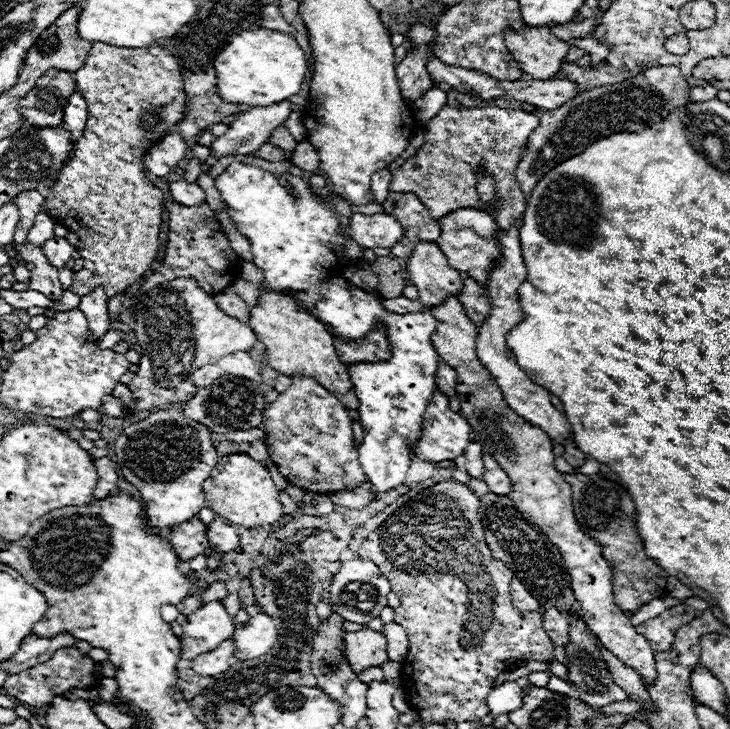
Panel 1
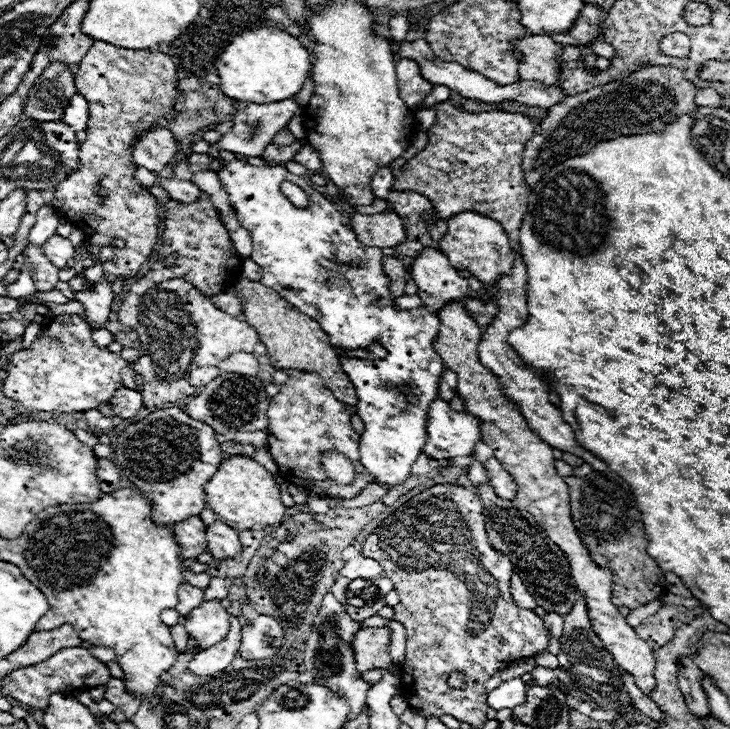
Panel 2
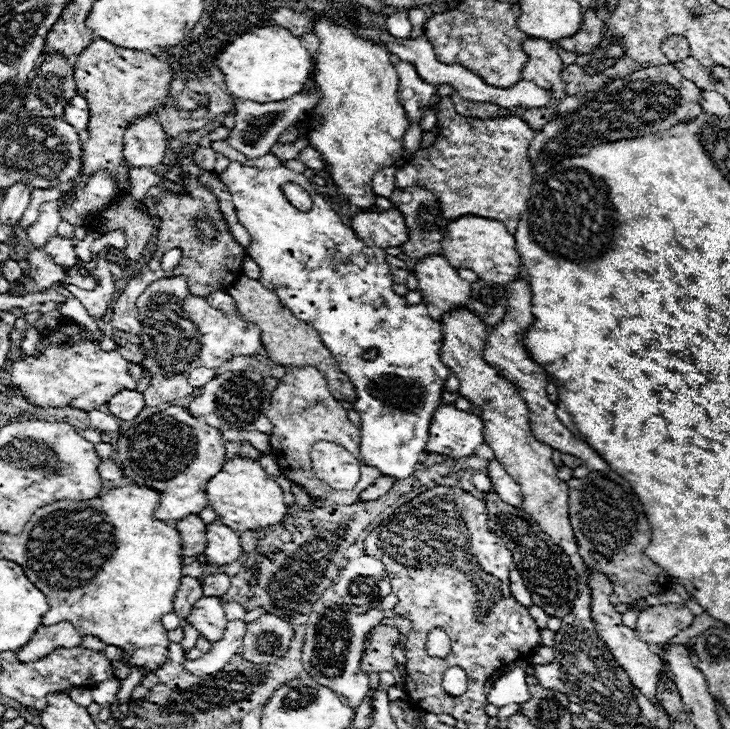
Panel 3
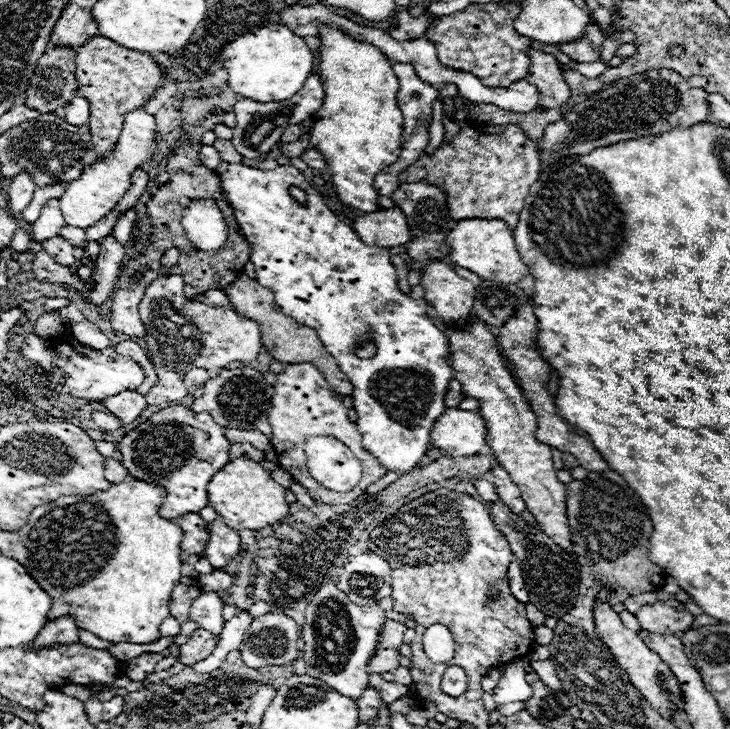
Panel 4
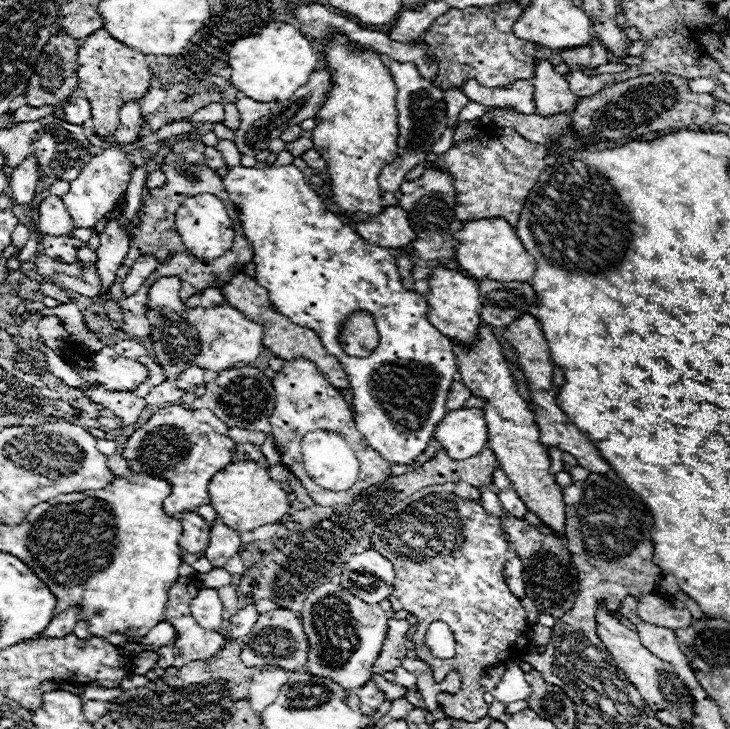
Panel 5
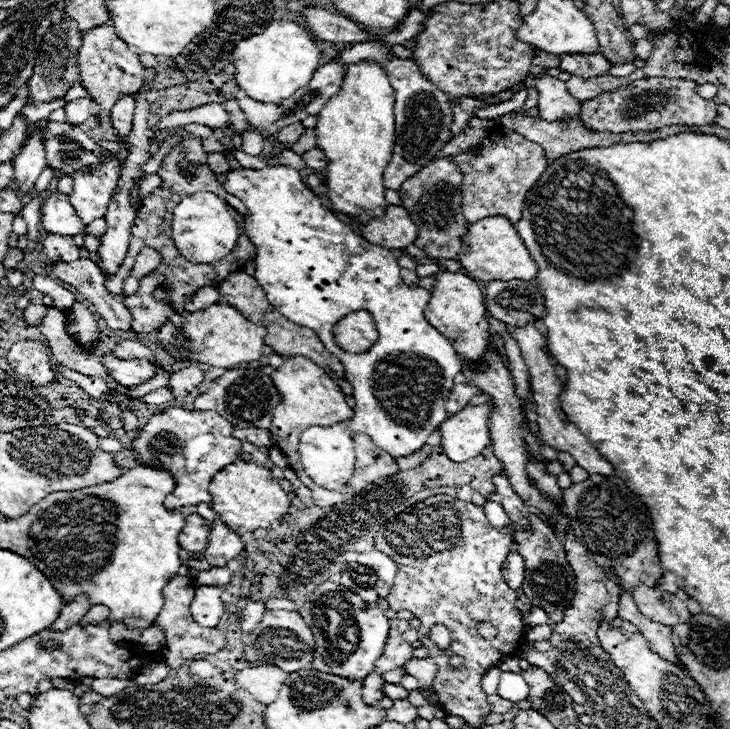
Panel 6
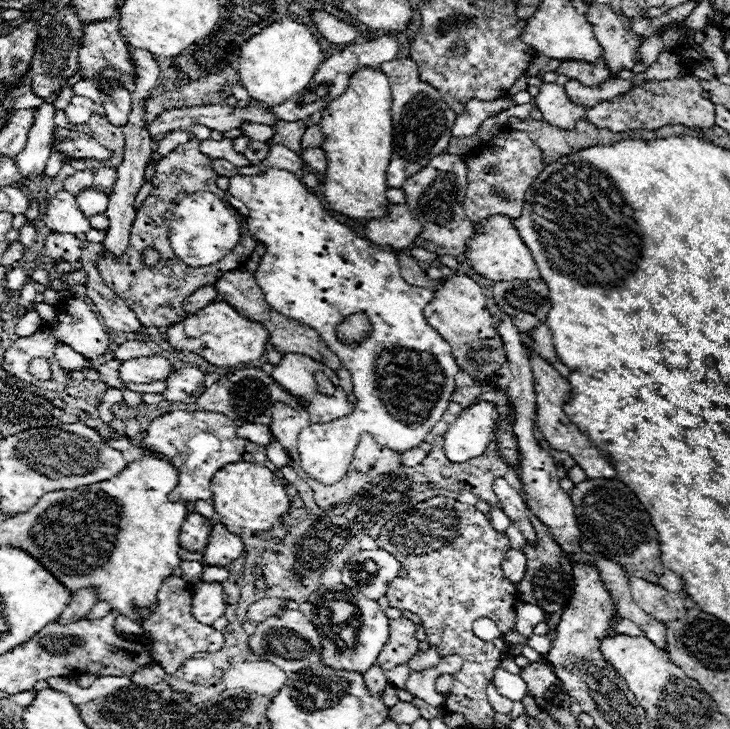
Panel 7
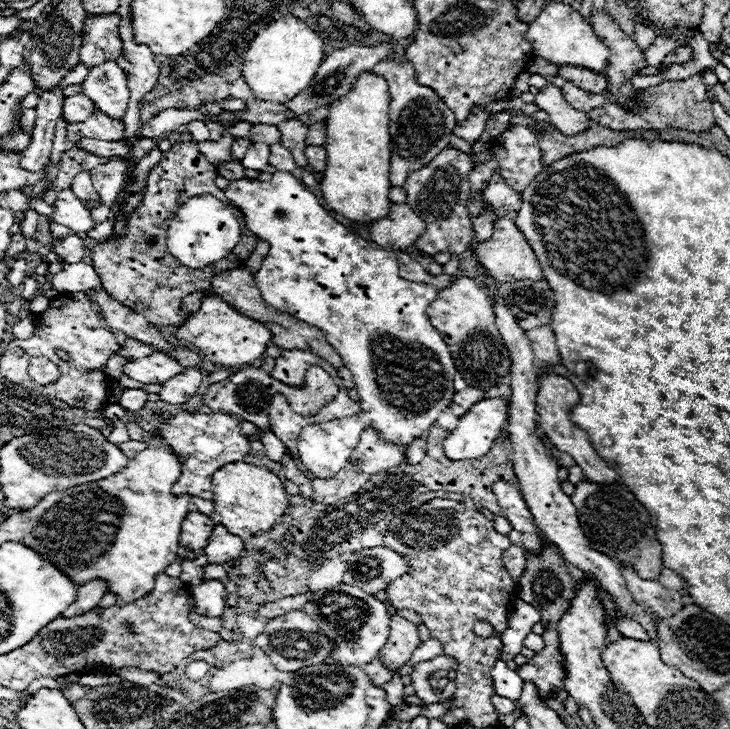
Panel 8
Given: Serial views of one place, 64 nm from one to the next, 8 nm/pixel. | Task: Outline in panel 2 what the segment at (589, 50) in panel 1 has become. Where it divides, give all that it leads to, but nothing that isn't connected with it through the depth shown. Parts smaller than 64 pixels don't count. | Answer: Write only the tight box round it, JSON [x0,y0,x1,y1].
[588,40,614,58]

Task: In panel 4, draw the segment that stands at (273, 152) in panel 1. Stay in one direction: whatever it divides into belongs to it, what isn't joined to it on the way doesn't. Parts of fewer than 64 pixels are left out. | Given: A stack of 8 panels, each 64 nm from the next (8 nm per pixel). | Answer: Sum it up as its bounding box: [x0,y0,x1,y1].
[280,134,310,158]

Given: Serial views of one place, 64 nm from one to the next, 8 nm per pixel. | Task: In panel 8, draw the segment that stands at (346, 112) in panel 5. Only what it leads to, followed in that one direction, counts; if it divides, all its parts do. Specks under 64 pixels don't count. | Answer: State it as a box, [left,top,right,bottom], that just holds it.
[320,72,390,222]

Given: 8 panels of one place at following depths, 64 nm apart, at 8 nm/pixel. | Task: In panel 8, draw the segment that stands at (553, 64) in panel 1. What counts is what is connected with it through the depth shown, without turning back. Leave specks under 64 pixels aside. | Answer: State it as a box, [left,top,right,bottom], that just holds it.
[536,84,592,134]

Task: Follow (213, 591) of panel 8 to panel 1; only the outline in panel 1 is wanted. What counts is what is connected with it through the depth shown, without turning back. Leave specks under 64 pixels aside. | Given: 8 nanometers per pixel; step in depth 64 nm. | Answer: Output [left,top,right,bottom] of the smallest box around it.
[182,602,234,660]

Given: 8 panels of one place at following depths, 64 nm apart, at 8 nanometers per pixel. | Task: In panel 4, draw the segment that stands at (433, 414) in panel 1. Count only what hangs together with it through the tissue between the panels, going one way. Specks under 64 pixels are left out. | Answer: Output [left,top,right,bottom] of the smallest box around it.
[430,410,486,458]

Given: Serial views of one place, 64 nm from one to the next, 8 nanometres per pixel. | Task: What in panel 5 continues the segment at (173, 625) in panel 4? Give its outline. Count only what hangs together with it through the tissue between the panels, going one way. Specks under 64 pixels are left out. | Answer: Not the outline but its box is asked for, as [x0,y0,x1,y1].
[138,622,174,648]

